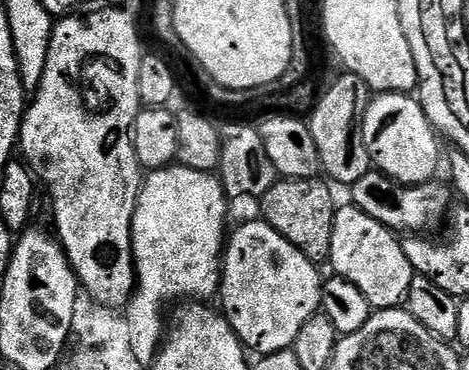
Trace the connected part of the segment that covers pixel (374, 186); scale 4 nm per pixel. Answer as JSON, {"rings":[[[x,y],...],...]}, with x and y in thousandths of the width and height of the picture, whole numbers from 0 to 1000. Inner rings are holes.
{"rings":[[[806,459],[783,465],[759,497],[746,500],[746,549],[787,589],[812,600],[851,632],[915,632],[936,603],[955,592],[966,559],[966,519],[951,495],[934,497],[921,481],[908,497],[857,500]]]}

